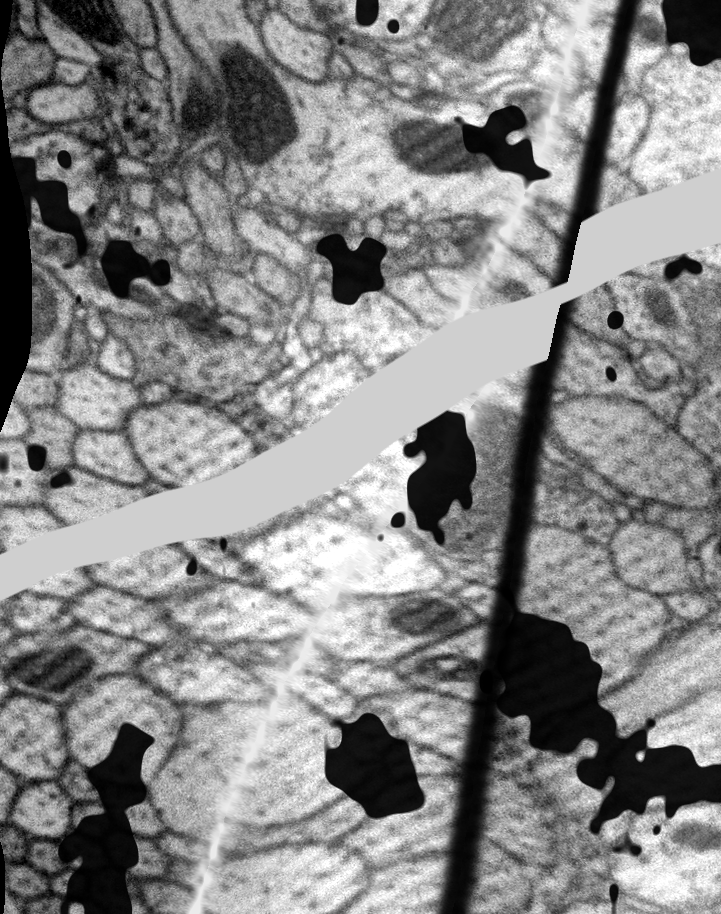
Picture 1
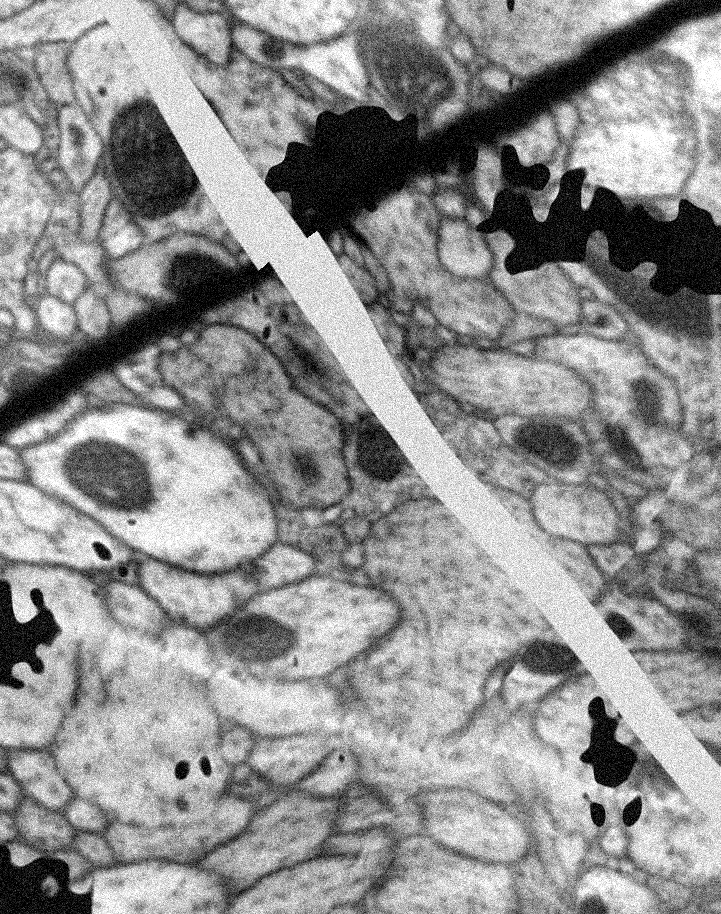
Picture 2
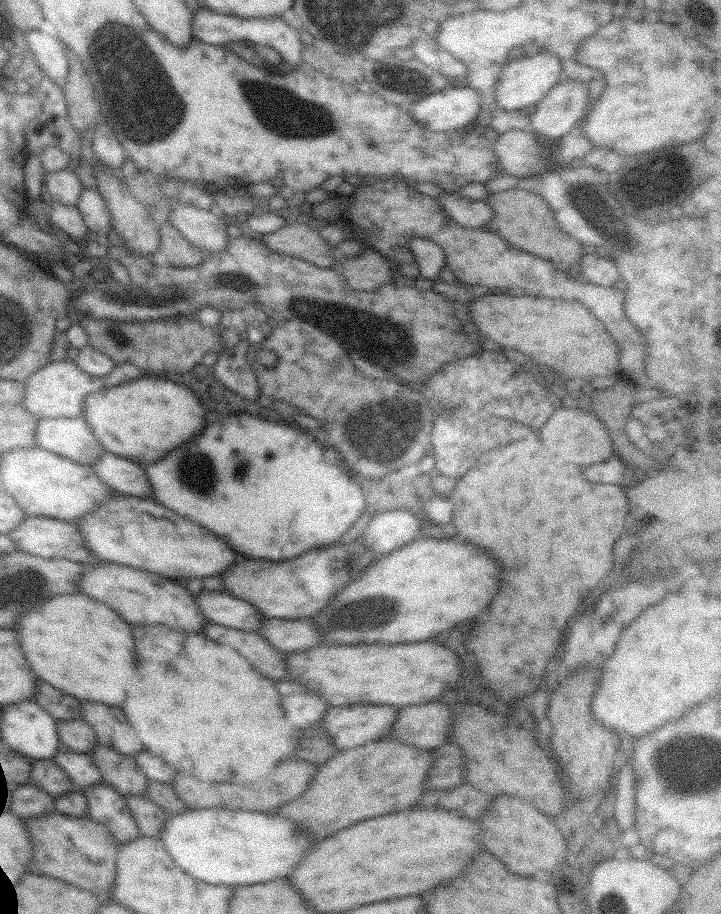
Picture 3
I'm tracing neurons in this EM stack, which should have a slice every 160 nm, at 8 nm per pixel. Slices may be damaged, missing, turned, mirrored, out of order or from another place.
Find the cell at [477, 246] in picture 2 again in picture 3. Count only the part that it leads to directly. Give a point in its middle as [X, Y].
[471, 214]

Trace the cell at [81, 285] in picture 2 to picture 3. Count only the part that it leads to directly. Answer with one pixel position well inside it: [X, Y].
[63, 188]

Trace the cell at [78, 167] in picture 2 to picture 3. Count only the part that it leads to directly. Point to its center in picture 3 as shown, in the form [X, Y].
[51, 55]

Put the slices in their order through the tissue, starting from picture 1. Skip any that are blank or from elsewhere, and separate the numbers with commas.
1, 3, 2

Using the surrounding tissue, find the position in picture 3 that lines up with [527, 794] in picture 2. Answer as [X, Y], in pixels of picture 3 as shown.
[546, 797]

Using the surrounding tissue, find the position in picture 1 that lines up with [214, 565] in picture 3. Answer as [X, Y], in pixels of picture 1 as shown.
[254, 627]

